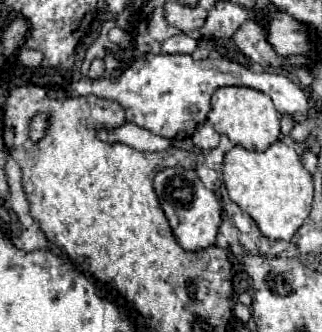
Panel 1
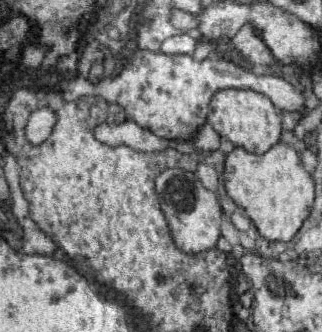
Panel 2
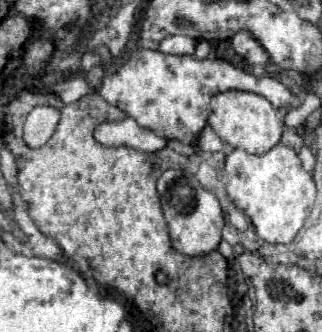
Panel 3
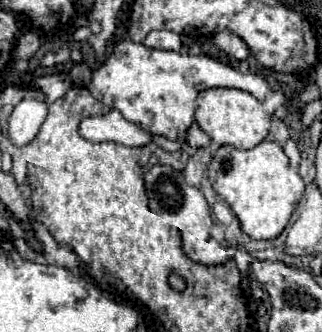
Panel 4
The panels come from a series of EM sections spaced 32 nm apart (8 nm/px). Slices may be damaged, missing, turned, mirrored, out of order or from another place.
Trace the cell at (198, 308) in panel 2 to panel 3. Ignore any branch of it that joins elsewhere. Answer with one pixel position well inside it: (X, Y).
(100, 204)

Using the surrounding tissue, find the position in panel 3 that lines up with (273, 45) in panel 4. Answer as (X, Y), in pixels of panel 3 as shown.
(287, 50)

